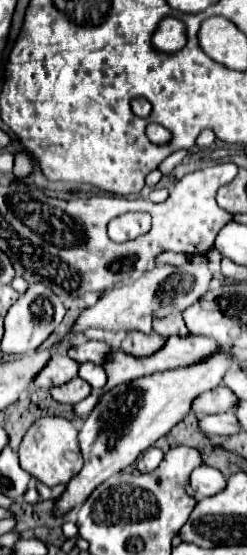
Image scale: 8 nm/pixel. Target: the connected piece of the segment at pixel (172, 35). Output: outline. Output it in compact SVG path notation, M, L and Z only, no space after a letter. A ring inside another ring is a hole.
M165 17L153 35L153 47L161 53L177 53L185 45L187 45L187 33L183 21L175 17Z

